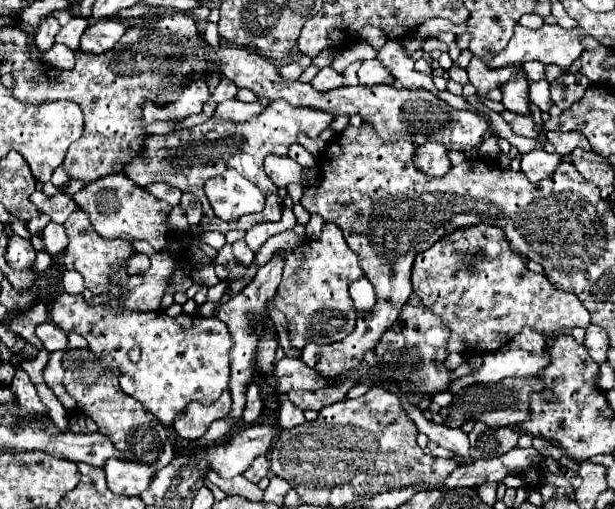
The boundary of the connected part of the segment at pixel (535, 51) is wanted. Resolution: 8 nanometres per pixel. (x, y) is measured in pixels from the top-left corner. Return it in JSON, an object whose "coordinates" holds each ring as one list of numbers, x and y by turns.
{"coordinates":[[517,25,507,47,503,51,499,51,497,55,493,55,487,61,487,67,489,69,501,69,505,65,521,65,525,61,541,61,543,65,555,63,559,67,569,67,583,53,583,47,579,43,579,37,583,33,585,33,583,29,567,31,567,29,561,29,559,25,543,25,541,29,527,29,527,27]]}

